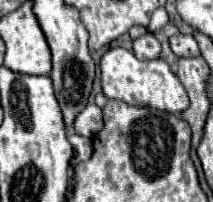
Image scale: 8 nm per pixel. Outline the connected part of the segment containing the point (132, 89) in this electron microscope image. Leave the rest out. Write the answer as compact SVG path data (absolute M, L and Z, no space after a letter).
M112 48L100 60L102 70L102 90L112 100L122 100L132 106L148 106L156 110L164 110L170 114L180 114L188 108L188 94L176 74L164 60L138 60L126 48Z

